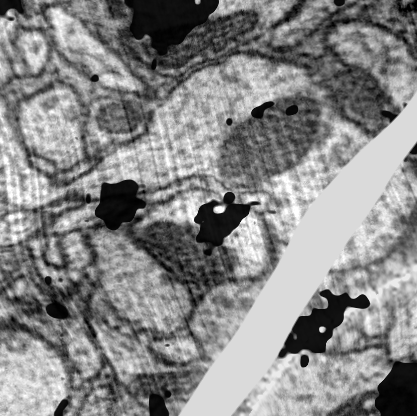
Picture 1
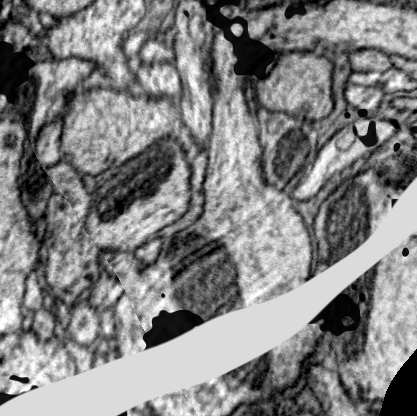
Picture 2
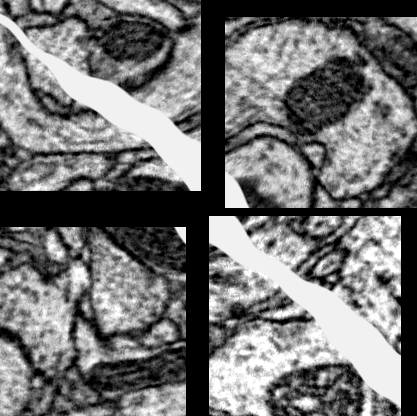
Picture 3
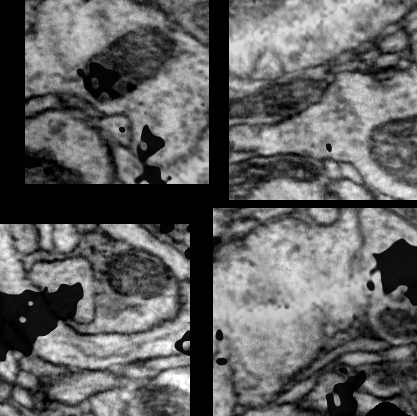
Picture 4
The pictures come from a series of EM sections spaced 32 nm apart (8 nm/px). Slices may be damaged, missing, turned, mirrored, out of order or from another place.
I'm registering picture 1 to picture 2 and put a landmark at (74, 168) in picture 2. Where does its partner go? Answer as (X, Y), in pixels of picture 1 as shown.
(191, 314)

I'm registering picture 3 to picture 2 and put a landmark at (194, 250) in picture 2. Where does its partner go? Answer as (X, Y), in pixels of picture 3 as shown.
(301, 112)

